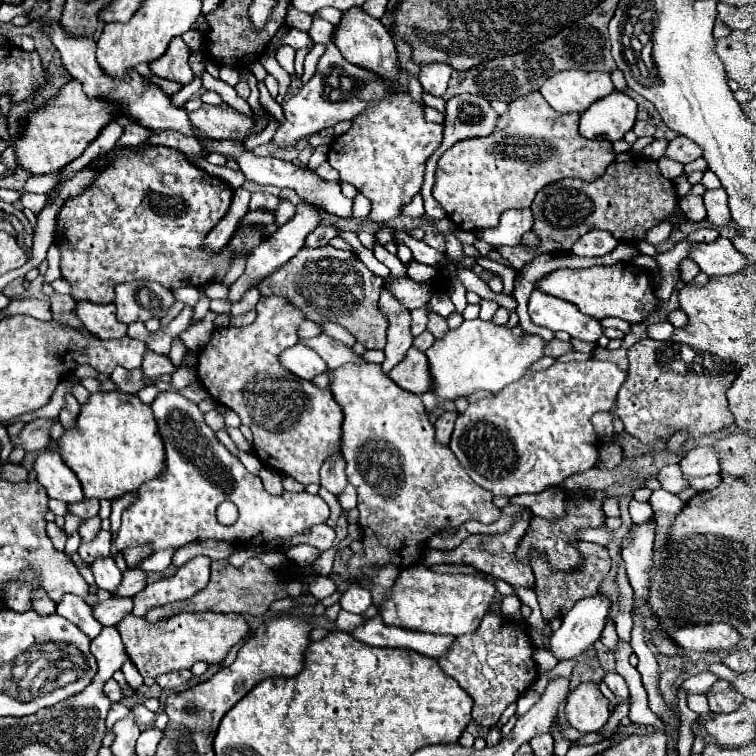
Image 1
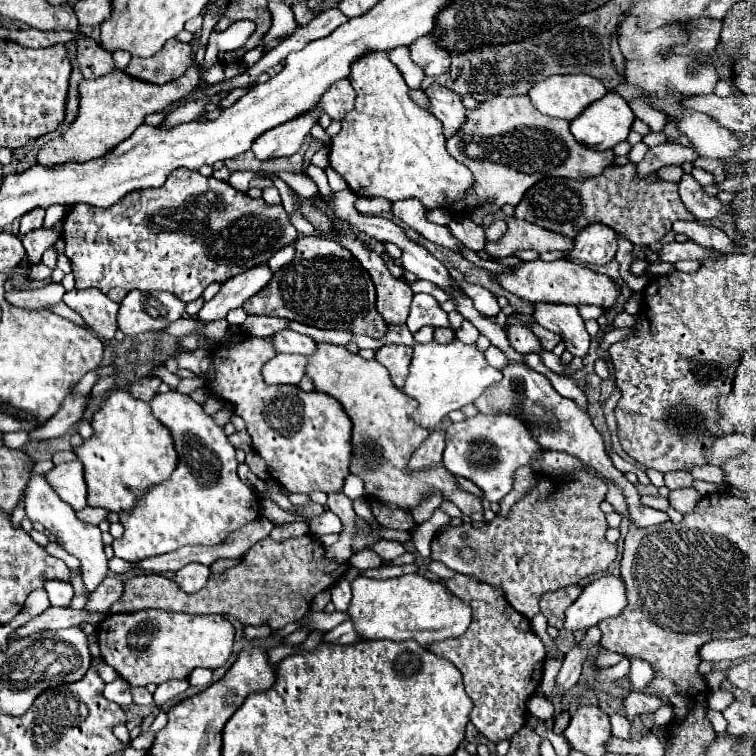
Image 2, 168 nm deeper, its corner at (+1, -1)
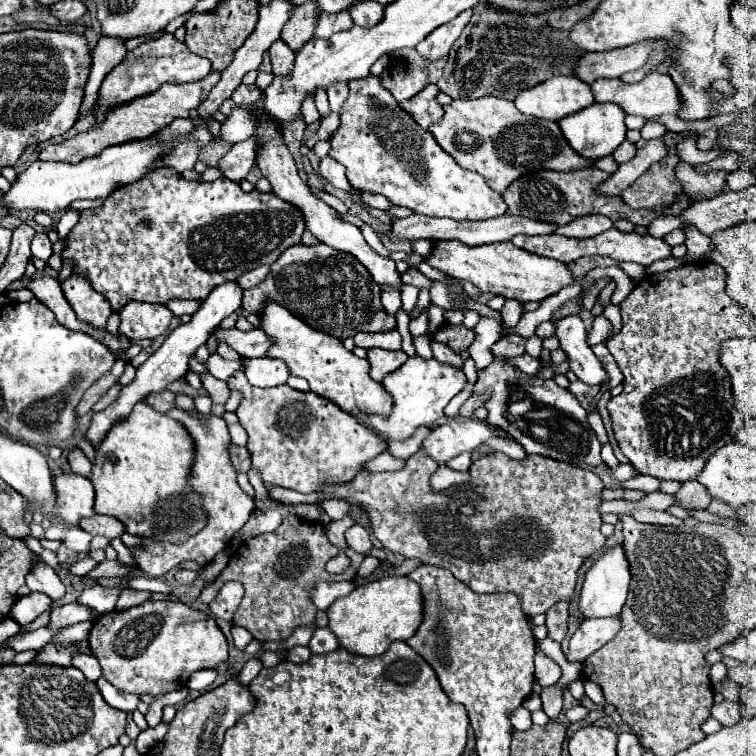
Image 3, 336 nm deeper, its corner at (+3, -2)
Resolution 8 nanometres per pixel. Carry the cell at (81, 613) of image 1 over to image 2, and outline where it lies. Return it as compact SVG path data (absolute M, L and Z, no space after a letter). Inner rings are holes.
M46 581L44 589L50 597L50 605L54 607L68 607L74 597L72 585L68 581Z

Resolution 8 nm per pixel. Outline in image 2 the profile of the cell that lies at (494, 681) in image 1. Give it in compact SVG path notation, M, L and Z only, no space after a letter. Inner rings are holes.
M466 575L438 579L460 601L472 607L472 623L464 635L430 643L428 651L448 659L462 673L464 689L474 701L470 721L492 743L510 739L520 727L526 725L526 699L536 693L542 679L544 645L532 631L530 621L520 617L512 605L500 595L498 589L474 581Z

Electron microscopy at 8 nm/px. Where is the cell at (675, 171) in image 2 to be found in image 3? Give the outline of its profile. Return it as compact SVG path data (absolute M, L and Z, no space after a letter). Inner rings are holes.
M672 132L664 134L662 140L668 146L668 156L654 164L644 176L640 176L632 186L622 192L622 198L632 208L666 208L674 194L680 194L682 188L674 178L674 166L678 164L678 156L674 152L674 136Z

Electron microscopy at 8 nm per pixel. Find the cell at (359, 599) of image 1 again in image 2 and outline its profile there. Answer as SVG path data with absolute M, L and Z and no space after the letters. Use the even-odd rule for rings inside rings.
M338 579L338 581L330 587L330 593L332 593L332 603L334 603L336 611L346 611L348 605L350 605L350 599L352 599L350 581Z

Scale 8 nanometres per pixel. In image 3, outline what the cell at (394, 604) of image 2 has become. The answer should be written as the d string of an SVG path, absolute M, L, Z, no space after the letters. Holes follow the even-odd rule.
M386 576L364 586L356 586L346 598L338 598L326 610L328 626L340 646L358 656L380 656L394 640L408 640L424 620L424 594L416 582L406 576Z

